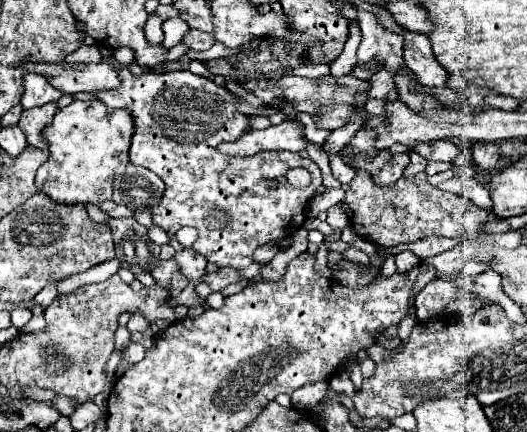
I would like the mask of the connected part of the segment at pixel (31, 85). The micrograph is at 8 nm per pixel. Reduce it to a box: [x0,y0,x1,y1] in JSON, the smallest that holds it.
[20,73,62,109]

